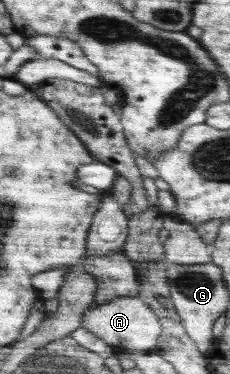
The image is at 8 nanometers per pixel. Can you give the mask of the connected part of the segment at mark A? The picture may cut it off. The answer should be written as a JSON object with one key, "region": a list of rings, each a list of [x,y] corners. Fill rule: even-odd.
{"region":[[[138,296],[114,298],[85,311],[81,327],[91,331],[114,349],[118,355],[124,351],[149,351],[158,343],[162,328],[158,316]]]}

